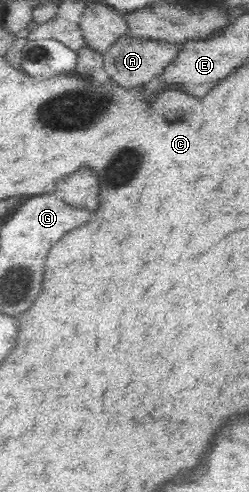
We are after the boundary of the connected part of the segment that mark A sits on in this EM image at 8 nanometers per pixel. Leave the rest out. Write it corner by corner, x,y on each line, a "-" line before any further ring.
124,34
103,54
103,68
114,83
124,88
146,85
176,60
180,48
181,45

